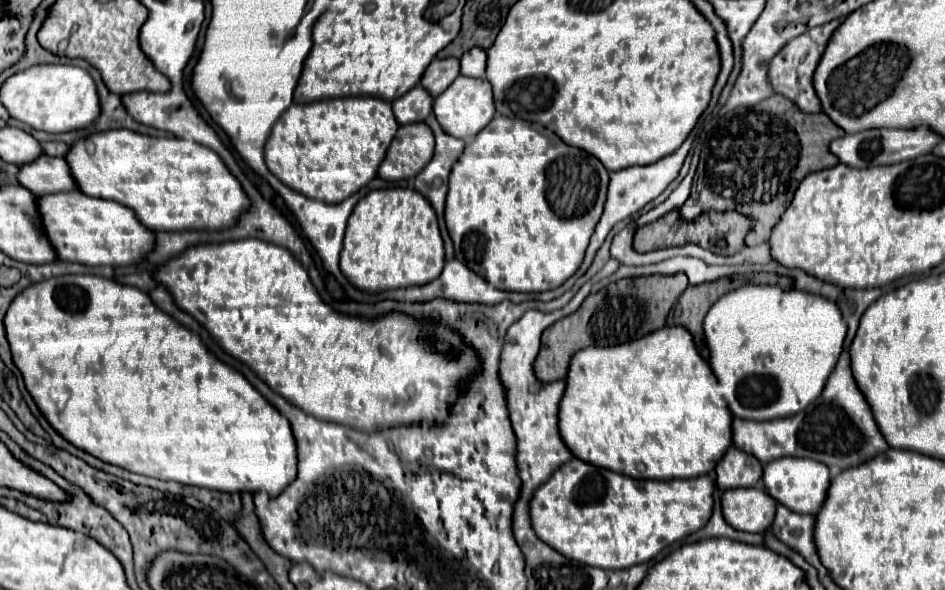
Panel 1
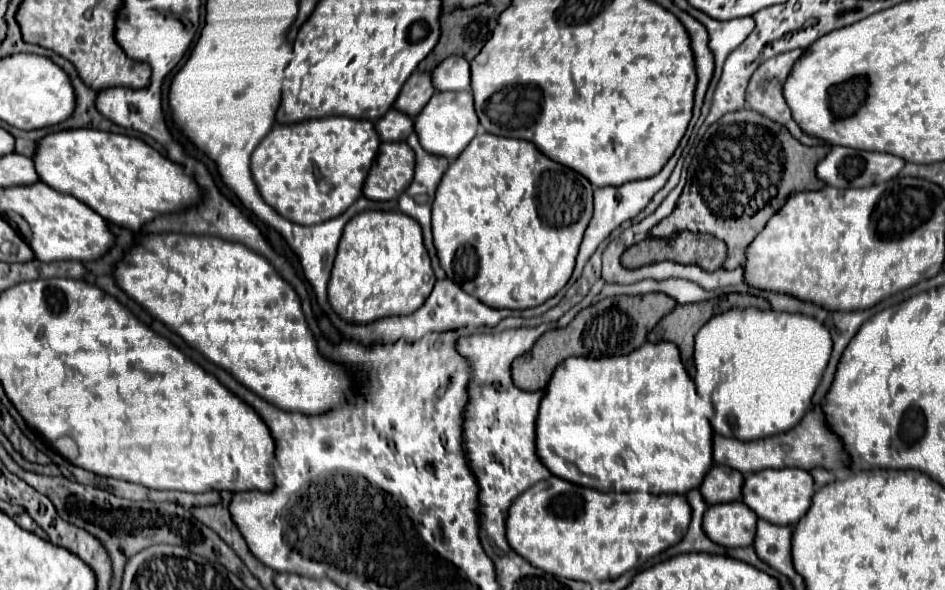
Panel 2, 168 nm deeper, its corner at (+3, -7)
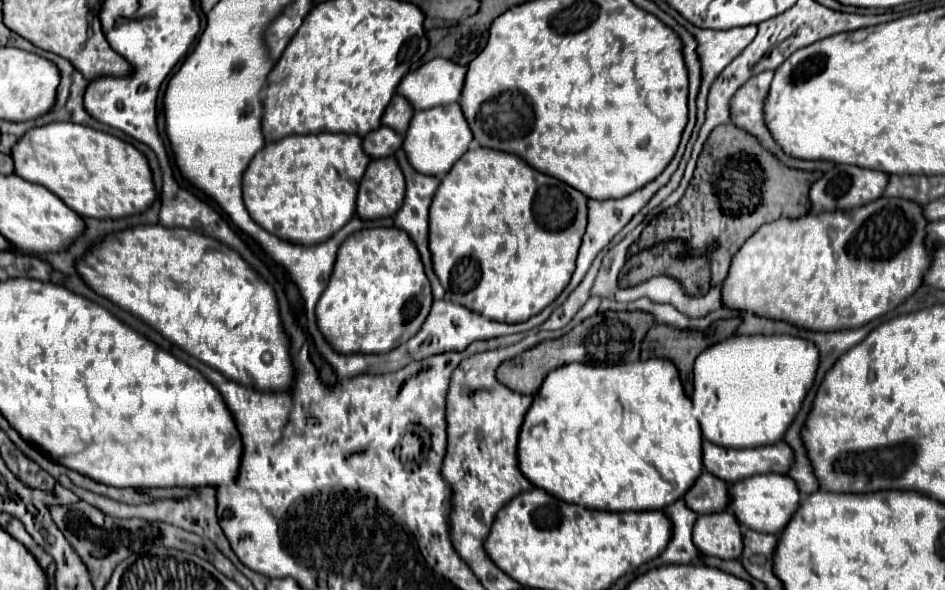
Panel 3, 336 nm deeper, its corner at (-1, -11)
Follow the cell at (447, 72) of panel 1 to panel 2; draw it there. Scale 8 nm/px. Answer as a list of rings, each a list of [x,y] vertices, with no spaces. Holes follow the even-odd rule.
[[[412,73],[410,79],[404,83],[394,107],[398,111],[408,113],[412,119],[418,117],[420,109],[426,107],[426,101],[430,101],[430,97],[436,93],[434,85],[432,85],[432,73]]]

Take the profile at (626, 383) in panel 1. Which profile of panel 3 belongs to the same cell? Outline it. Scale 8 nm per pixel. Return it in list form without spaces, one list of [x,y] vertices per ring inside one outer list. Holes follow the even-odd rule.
[[[646,359],[636,363],[624,363],[618,367],[586,367],[582,363],[570,363],[550,371],[542,387],[534,395],[534,401],[526,411],[526,419],[520,427],[518,469],[522,469],[522,473],[526,473],[530,481],[534,481],[534,487],[546,489],[546,493],[552,493],[552,497],[558,497],[560,501],[566,503],[582,505],[586,509],[622,513],[622,511],[660,511],[672,505],[686,493],[686,489],[690,489],[690,485],[698,479],[702,471],[702,433],[698,419],[692,413],[692,401],[684,395],[678,371],[666,359]]]

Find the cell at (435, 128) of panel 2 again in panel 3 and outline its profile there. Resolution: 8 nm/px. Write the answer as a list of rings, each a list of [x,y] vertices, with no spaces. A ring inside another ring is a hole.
[[[452,103],[452,105],[444,105],[444,107],[436,107],[436,109],[416,111],[410,121],[410,127],[404,135],[402,149],[406,151],[410,165],[418,173],[442,177],[444,173],[448,173],[452,169],[452,165],[458,161],[458,157],[462,157],[466,153],[470,141],[472,141],[472,133],[462,115],[460,103]]]

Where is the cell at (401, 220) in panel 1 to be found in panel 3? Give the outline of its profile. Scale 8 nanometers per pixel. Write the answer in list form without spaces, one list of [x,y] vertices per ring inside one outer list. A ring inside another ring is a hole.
[[[374,227],[352,233],[340,245],[326,293],[316,305],[316,323],[328,345],[340,355],[384,355],[418,333],[430,305],[430,281],[410,237],[396,227]]]

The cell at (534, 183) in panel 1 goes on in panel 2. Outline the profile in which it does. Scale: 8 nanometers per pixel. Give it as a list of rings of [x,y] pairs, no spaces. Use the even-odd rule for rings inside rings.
[[[482,133],[458,155],[438,185],[432,207],[434,245],[446,275],[466,291],[476,291],[482,303],[496,309],[528,309],[542,305],[568,283],[592,209],[594,185],[578,171],[552,161],[530,141]]]

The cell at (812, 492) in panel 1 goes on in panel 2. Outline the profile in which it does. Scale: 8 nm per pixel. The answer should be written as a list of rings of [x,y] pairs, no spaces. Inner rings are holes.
[[[762,469],[746,477],[742,495],[744,503],[754,509],[760,519],[776,525],[794,525],[810,509],[814,495],[814,477],[810,477],[810,473],[804,469]]]

